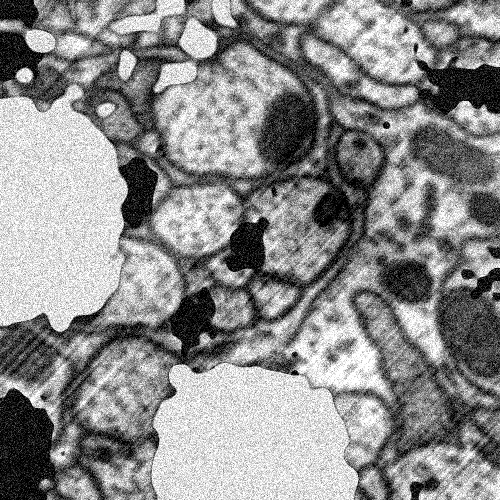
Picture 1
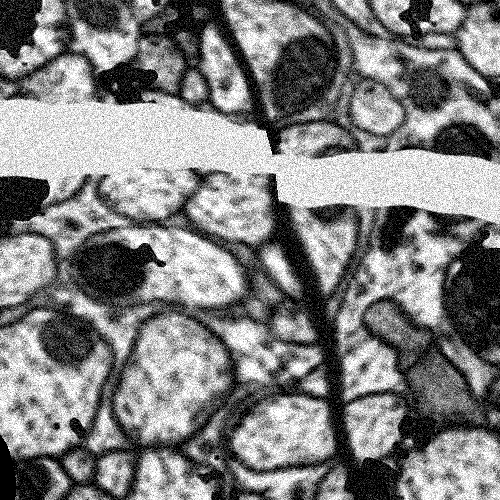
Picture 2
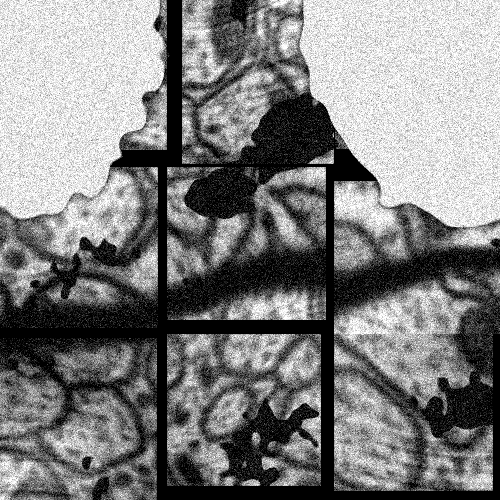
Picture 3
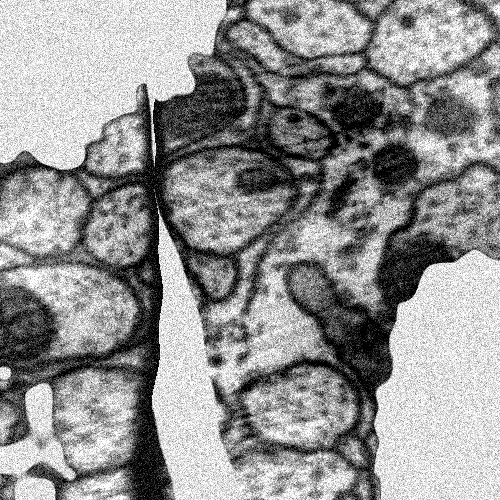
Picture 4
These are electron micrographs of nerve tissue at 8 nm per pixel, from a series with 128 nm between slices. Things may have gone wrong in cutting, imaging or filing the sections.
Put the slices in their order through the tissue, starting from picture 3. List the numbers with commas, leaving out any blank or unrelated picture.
3, 2, 4, 1

